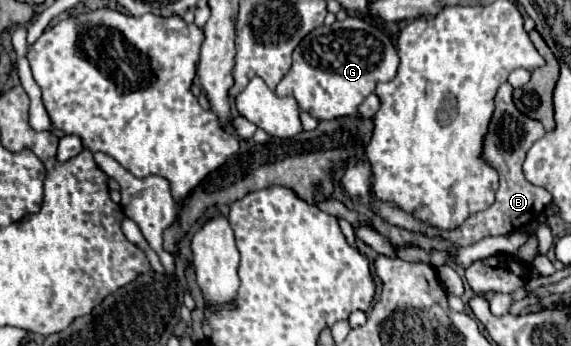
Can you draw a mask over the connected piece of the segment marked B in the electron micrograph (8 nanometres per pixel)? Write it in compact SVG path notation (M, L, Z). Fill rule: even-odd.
M506 82L500 86L498 94L496 94L496 110L492 114L492 120L490 120L490 126L488 126L488 132L484 136L484 144L482 144L482 158L488 166L492 166L498 176L500 176L500 188L496 190L496 200L490 208L478 212L478 214L472 214L466 218L466 222L454 230L440 230L440 228L434 228L434 226L428 226L424 224L422 220L418 220L416 216L400 210L396 204L390 204L390 202L380 202L374 192L372 192L372 168L368 162L364 160L356 160L352 162L350 166L346 166L344 174L342 174L342 186L344 186L344 192L348 196L370 196L370 206L372 210L388 224L394 224L398 228L404 228L408 232L420 232L428 238L442 238L442 240L448 240L460 248L466 248L470 244L476 244L478 240L486 238L486 236L504 236L504 234L510 234L530 222L534 222L542 210L552 202L552 196L548 190L544 188L538 188L534 184L530 184L524 174L522 174L522 162L528 154L528 150L532 148L532 144L544 136L544 126L538 122L538 120L532 120L528 116L524 116L512 102L512 86Z

